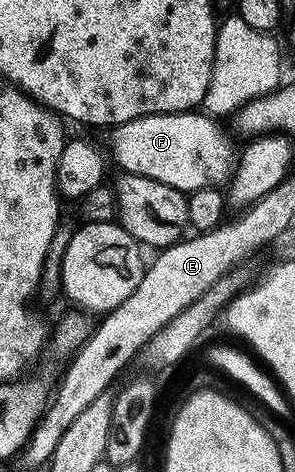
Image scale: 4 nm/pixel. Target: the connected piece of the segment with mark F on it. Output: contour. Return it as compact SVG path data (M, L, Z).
M186 112L184 114L148 114L142 118L136 118L130 122L125 122L121 126L112 127L111 133L113 134L109 138L109 150L108 153L111 155L113 153L113 158L115 161L121 165L120 169L126 174L142 174L147 176L151 180L159 180L163 184L168 186L174 186L176 190L184 190L186 192L192 192L195 190L204 190L210 184L221 184L217 182L222 182L222 184L228 183L230 181L231 175L235 169L235 150L233 154L233 146L229 143L229 138L227 135L221 131L220 121L214 120L210 115L204 112Z

